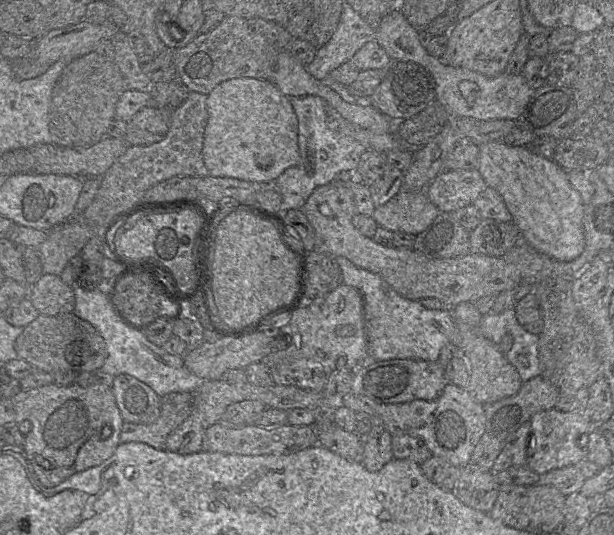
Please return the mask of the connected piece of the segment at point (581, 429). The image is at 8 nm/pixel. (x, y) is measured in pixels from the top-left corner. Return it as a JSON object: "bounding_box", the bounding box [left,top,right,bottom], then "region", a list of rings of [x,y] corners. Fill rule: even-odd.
{"bounding_box":[527,408,598,475],"region":[[[552,408],[536,413],[531,419],[530,436],[527,441],[527,467],[539,475],[553,469],[579,465],[586,460],[588,435],[598,428],[583,409],[563,412]]]}

